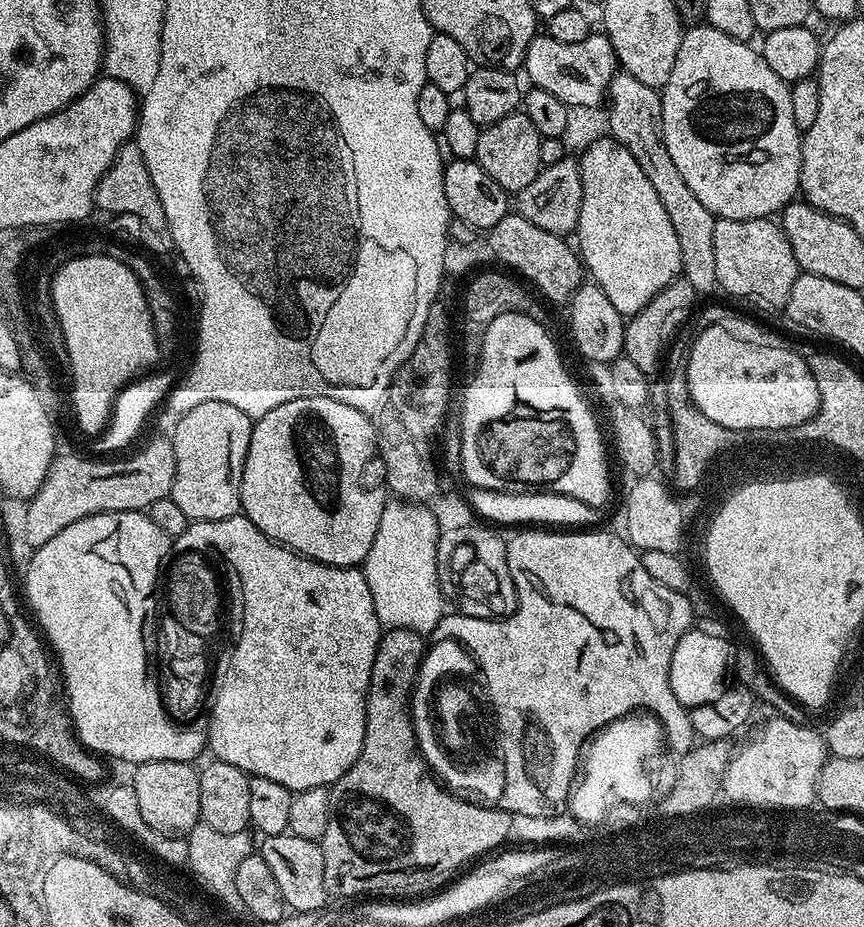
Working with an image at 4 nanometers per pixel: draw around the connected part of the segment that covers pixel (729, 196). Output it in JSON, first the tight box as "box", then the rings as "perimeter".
{"box":[662,26,802,221],"perimeter":[[[692,26],[681,35],[678,46],[678,58],[674,58],[674,70],[670,70],[670,82],[662,89],[662,134],[666,142],[666,150],[670,150],[670,158],[674,166],[678,166],[686,186],[694,190],[698,202],[706,206],[712,215],[721,221],[730,220],[763,220],[775,217],[783,212],[787,204],[793,203],[800,192],[800,145],[802,133],[794,122],[794,109],[790,107],[791,87],[770,66],[766,66],[764,57],[751,43],[730,38],[730,34],[722,34],[722,30],[714,30],[707,26]]]}

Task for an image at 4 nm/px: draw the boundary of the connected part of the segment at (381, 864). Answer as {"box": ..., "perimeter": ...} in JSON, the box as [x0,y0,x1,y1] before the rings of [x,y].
{"box":[318,628,512,898],"perimeter":[[[389,628],[381,635],[380,645],[374,654],[374,666],[370,670],[370,686],[368,687],[368,697],[366,698],[366,730],[364,731],[364,741],[362,742],[362,754],[358,754],[354,766],[350,766],[350,770],[346,770],[346,774],[342,774],[342,778],[338,778],[335,784],[331,785],[330,822],[326,826],[326,834],[318,842],[322,850],[323,865],[325,867],[325,886],[328,889],[329,897],[360,896],[363,892],[373,892],[371,895],[376,898],[412,898],[417,894],[432,894],[444,888],[465,866],[495,853],[501,847],[499,844],[504,839],[506,841],[509,839],[512,830],[511,815],[499,806],[485,806],[480,802],[471,804],[471,799],[461,798],[459,795],[453,794],[437,779],[420,752],[419,742],[416,740],[415,726],[412,722],[412,704],[414,701],[412,687],[417,687],[420,664],[423,662],[426,653],[424,640],[425,637],[421,633],[414,630],[406,630],[405,628]]]}

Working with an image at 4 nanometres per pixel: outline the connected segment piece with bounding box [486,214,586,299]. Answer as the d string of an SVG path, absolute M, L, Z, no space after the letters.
M518 214L504 216L502 222L498 222L498 226L487 229L486 236L493 254L505 264L505 269L513 268L508 270L556 299L572 298L581 284L585 283L586 269L577 249L573 245L571 248L565 237L550 234L542 230L542 226L534 226L534 222Z

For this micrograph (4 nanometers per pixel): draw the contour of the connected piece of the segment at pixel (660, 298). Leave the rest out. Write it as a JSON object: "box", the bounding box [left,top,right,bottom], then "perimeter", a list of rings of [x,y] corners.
{"box":[623,278,698,374],"perimeter":[[[683,278],[671,280],[642,311],[627,317],[624,325],[623,355],[628,356],[630,362],[635,362],[638,370],[655,374],[665,363],[666,353],[672,341],[693,315],[697,307],[696,300],[698,300],[698,294],[694,286],[690,286],[690,282],[686,282]]]}

